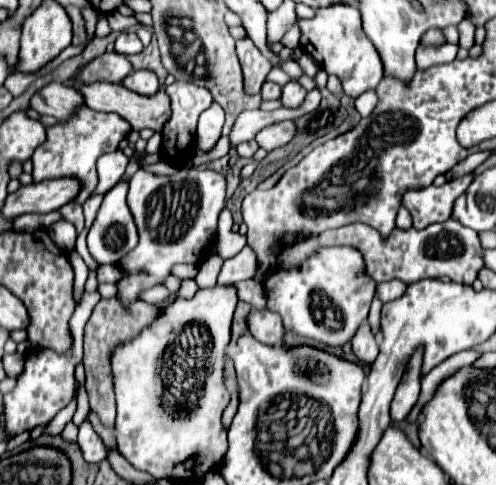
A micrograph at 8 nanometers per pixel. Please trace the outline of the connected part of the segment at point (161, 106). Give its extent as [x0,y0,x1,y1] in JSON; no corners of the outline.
[80,82,170,132]

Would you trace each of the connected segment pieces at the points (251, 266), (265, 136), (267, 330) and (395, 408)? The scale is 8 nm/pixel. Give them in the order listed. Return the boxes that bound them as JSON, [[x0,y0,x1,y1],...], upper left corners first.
[[217,245,257,286],[256,120,294,150],[248,310,284,346],[390,348,424,422]]

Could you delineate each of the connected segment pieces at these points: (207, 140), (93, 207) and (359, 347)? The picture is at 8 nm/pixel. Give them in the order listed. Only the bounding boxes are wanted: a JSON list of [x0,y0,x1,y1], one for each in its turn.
[[194,102,224,150],[78,194,104,238],[352,322,378,366]]

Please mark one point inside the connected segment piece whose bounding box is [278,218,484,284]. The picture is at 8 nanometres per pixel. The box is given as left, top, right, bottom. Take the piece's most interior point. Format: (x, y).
(447, 250)

